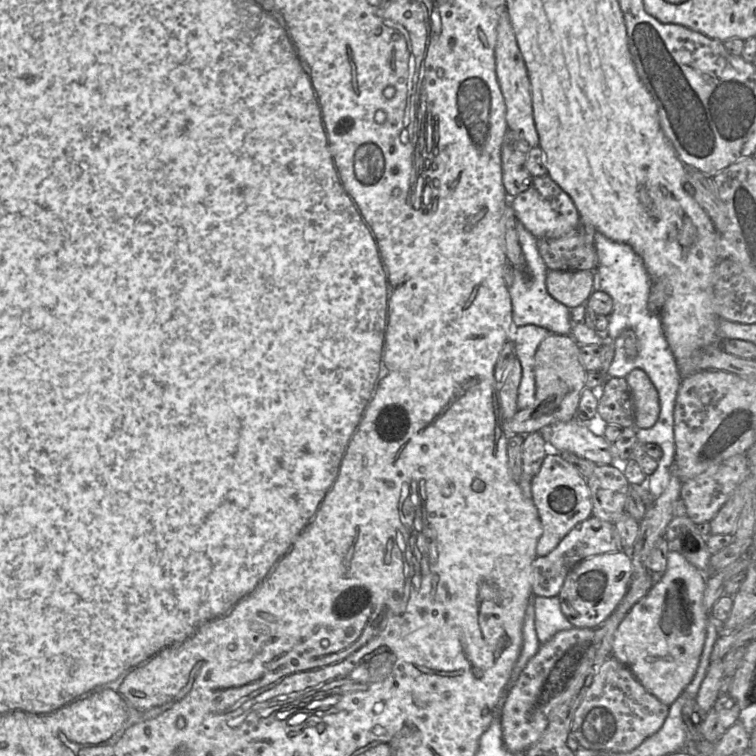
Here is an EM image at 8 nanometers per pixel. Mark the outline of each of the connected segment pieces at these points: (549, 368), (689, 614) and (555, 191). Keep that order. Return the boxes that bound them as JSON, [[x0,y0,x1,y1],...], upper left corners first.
[[504,334,586,435],[611,550,710,706],[509,174,580,239]]

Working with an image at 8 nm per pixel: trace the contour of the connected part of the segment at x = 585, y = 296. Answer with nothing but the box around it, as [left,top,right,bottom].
[546,270,594,309]

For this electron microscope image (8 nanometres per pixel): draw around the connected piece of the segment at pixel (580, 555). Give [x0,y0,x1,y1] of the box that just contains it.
[532,515,621,596]

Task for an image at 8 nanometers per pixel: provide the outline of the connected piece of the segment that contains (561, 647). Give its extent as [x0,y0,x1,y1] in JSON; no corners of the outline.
[501,628,594,754]

